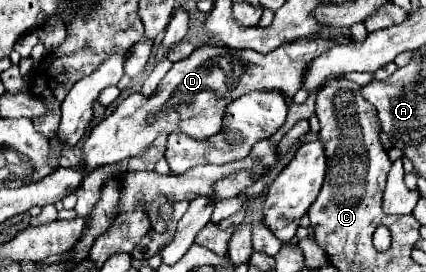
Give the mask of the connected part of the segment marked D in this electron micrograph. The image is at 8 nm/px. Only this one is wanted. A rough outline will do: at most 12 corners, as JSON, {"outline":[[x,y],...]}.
{"outline":[[352,36],[270,54],[200,46],[148,98],[132,94],[86,138],[88,170],[158,134],[220,132],[246,92],[302,88],[306,66]]}

